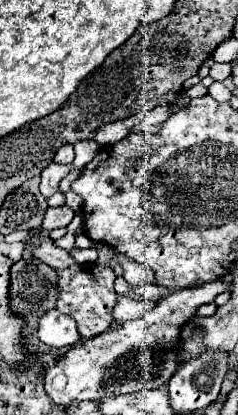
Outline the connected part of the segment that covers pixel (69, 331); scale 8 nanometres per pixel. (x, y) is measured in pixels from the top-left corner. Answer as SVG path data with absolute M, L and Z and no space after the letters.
M56 308L44 312L38 320L36 336L50 348L68 348L82 340L72 316L58 312Z

